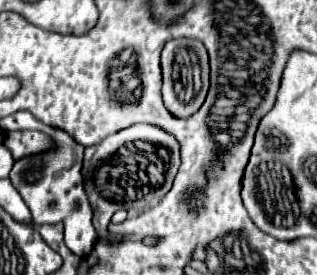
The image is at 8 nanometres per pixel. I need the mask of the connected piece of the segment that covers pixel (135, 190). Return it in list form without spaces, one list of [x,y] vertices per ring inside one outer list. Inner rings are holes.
[[[132,125],[114,135],[108,135],[102,143],[86,147],[82,175],[90,205],[94,209],[94,227],[98,237],[107,237],[110,217],[118,209],[154,207],[170,191],[172,181],[180,167],[180,143],[172,133],[156,125]]]

